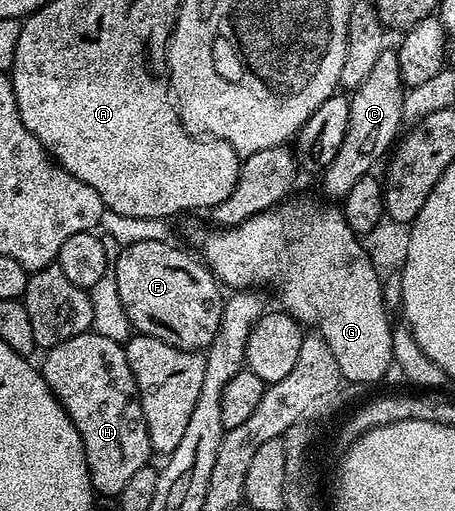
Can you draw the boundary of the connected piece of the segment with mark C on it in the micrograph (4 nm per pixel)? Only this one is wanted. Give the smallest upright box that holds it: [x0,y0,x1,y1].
[322,48,407,199]

